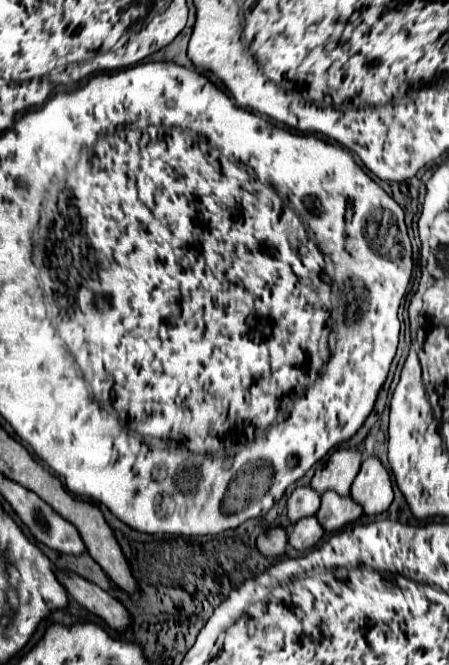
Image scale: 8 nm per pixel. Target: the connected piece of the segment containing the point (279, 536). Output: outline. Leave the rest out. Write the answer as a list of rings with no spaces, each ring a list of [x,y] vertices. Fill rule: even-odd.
[[[275,527],[269,529],[265,535],[261,535],[257,539],[257,547],[263,555],[267,557],[277,557],[285,553],[285,545],[287,545],[287,533],[283,527]]]

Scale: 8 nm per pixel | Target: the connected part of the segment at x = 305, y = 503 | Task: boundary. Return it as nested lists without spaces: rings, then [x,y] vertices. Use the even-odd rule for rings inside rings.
[[[297,487],[287,501],[289,521],[297,523],[297,519],[315,515],[319,505],[321,505],[321,493],[313,491],[311,487]]]

